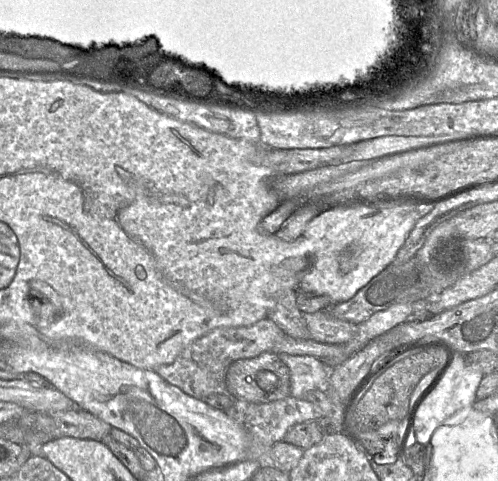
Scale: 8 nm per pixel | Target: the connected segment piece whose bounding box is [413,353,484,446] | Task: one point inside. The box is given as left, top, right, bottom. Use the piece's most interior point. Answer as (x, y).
(456, 390)

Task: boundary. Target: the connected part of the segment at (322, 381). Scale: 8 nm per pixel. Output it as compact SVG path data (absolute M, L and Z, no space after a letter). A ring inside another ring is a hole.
M278 354L288 367L291 379L290 395L295 399L303 399L311 391L325 388L331 369L320 360L303 355Z

